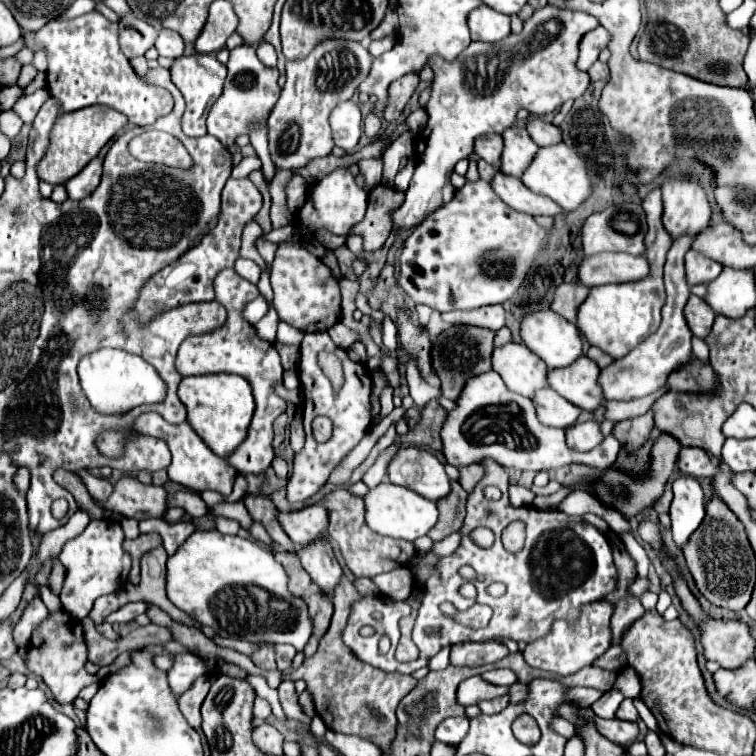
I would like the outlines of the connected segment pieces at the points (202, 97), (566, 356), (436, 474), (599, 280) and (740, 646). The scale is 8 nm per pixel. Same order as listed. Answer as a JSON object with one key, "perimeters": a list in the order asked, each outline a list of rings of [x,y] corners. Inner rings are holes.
{"perimeters":[[[[193,54],[193,56],[185,56],[185,58],[177,58],[175,64],[171,66],[171,80],[173,84],[181,90],[187,108],[185,108],[185,116],[181,120],[183,132],[187,136],[203,136],[207,132],[205,120],[207,120],[207,112],[211,108],[211,104],[221,96],[223,86],[225,86],[225,78],[227,78],[227,66],[223,66],[215,54]]],[[[553,310],[529,314],[521,328],[525,346],[543,358],[549,368],[571,366],[583,356],[583,342],[577,326]]],[[[407,446],[387,466],[389,480],[397,486],[405,486],[429,500],[441,500],[451,492],[451,480],[443,462],[429,450]]],[[[595,254],[593,258],[585,258],[585,262],[579,266],[579,280],[587,288],[637,282],[645,280],[649,274],[649,260],[645,256],[629,254]]],[[[709,620],[703,624],[701,644],[707,660],[719,662],[721,668],[737,668],[753,656],[755,640],[739,620]]]]}

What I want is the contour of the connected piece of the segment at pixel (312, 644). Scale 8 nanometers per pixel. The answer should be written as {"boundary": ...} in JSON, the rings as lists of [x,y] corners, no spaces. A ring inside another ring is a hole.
{"boundary":[[[313,590],[305,596],[305,602],[309,606],[309,616],[313,618],[313,636],[309,638],[307,646],[305,646],[305,658],[311,658],[315,652],[317,652],[317,646],[319,646],[319,640],[323,638],[323,634],[327,632],[329,628],[329,620],[331,620],[331,614],[333,614],[333,604],[331,604],[331,598],[323,596],[319,590]]]}

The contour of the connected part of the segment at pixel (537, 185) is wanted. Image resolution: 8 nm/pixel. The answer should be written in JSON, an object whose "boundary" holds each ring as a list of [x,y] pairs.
{"boundary":[[[557,144],[551,148],[539,148],[537,158],[529,164],[529,170],[525,170],[521,180],[535,194],[555,200],[565,212],[577,210],[593,192],[585,160],[573,148],[569,148],[565,144]]]}

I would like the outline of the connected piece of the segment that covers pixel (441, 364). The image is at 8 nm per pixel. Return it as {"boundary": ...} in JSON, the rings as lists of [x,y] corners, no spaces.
{"boundary":[[[453,324],[445,332],[439,334],[431,348],[431,364],[435,374],[441,380],[441,394],[451,400],[459,400],[461,390],[465,388],[469,378],[475,378],[483,372],[491,370],[491,354],[493,354],[493,330],[467,326],[467,324]]]}

